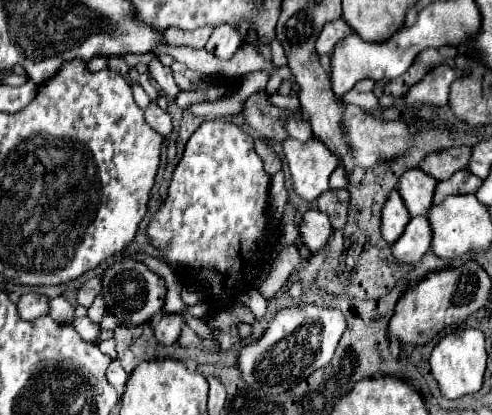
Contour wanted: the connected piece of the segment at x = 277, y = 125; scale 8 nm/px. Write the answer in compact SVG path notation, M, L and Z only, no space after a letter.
M263 91L251 95L245 101L243 113L245 113L247 123L257 131L257 135L269 141L287 141L285 115L279 107L273 107L267 101L267 95Z

